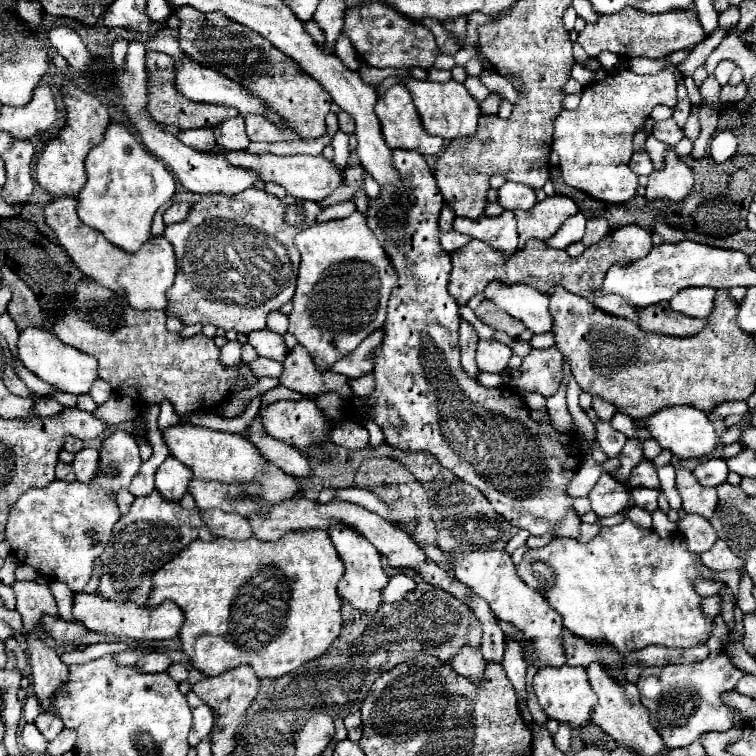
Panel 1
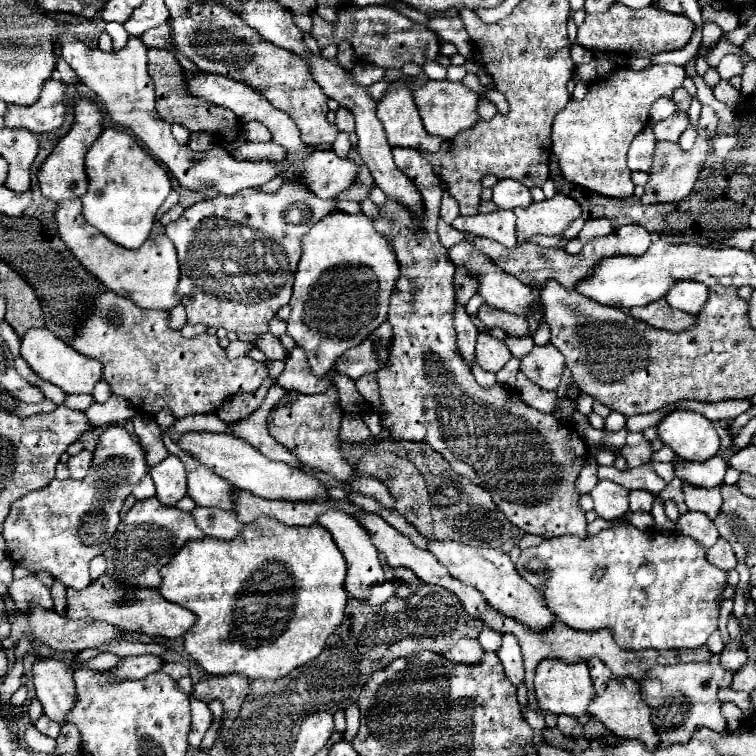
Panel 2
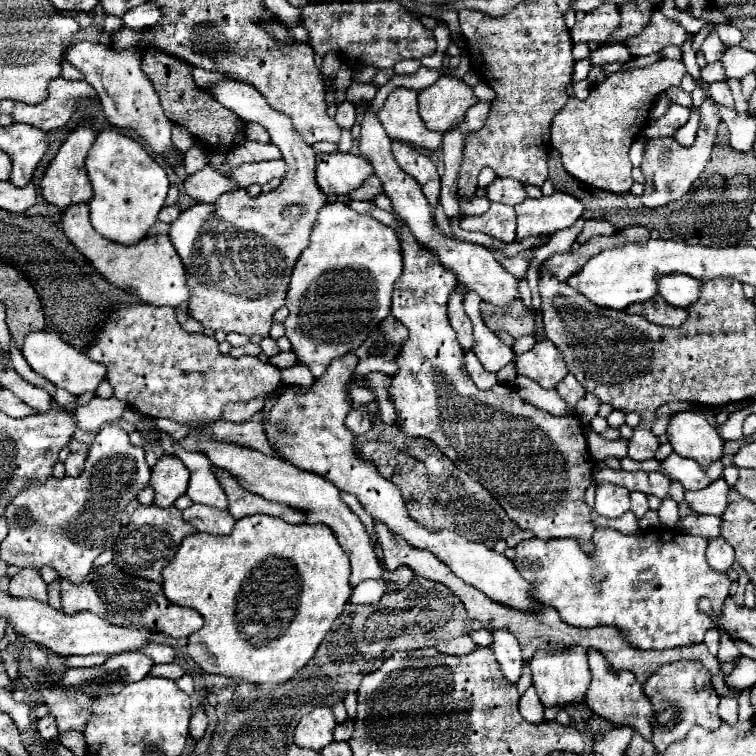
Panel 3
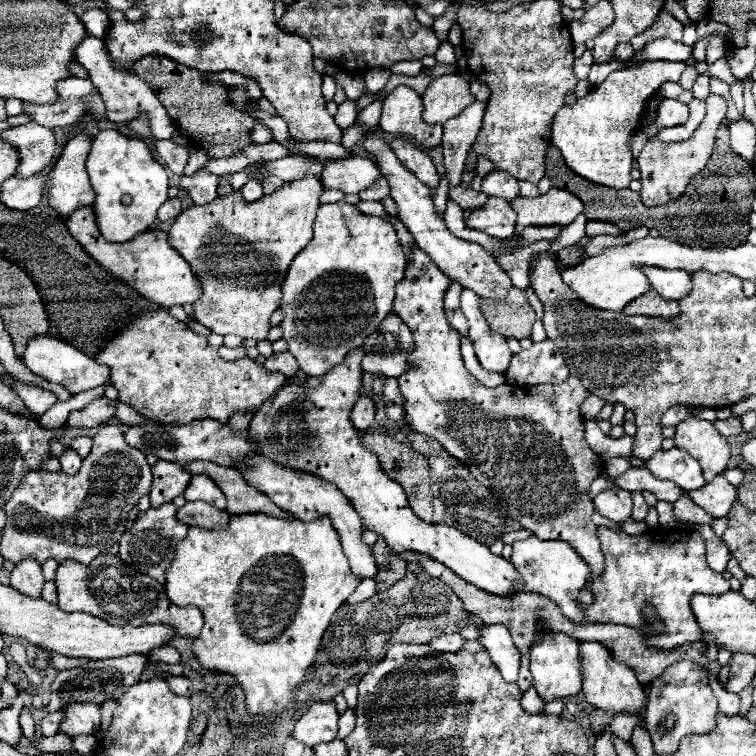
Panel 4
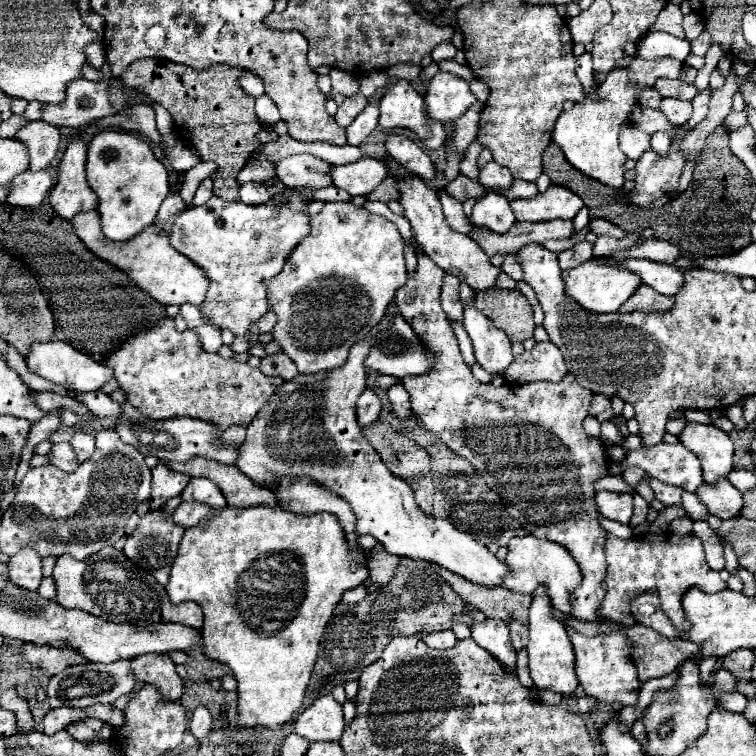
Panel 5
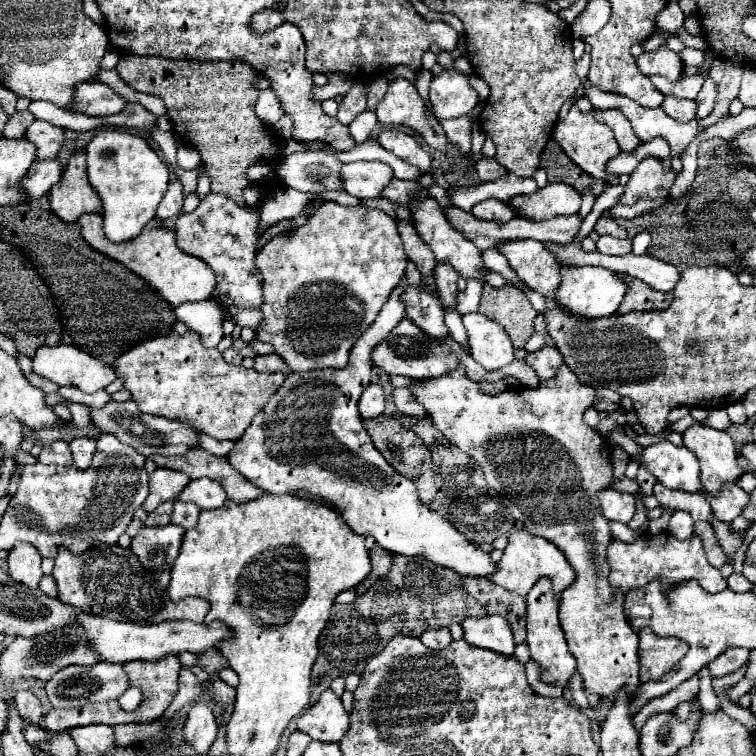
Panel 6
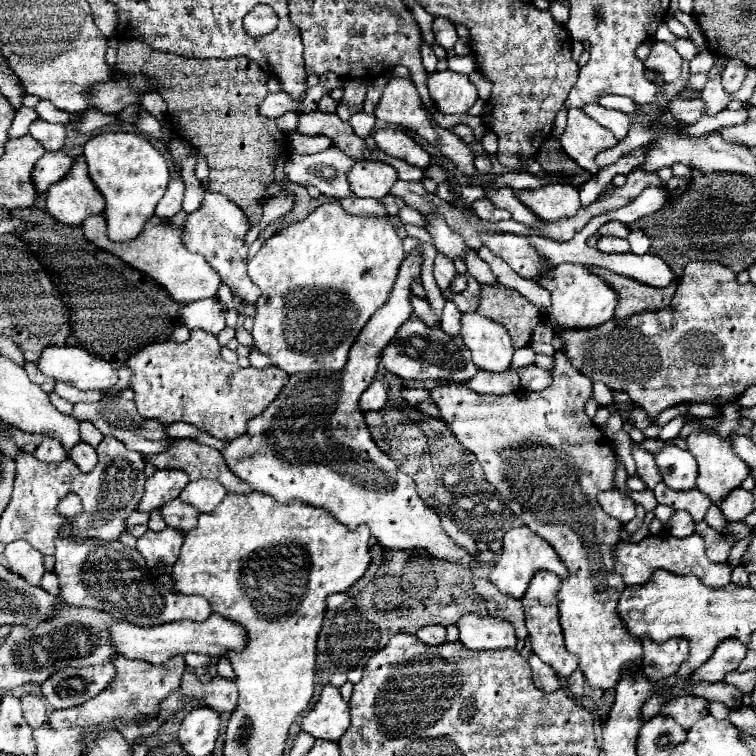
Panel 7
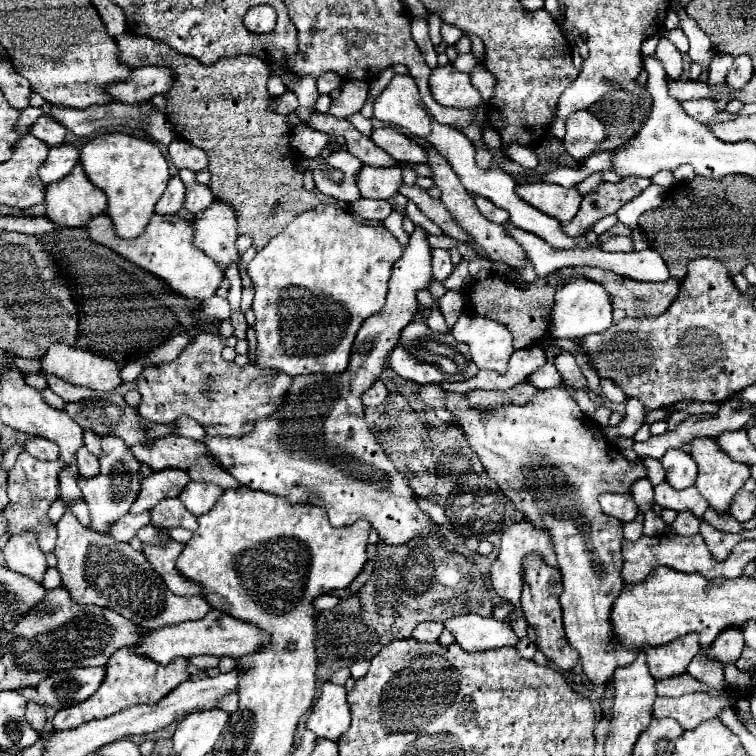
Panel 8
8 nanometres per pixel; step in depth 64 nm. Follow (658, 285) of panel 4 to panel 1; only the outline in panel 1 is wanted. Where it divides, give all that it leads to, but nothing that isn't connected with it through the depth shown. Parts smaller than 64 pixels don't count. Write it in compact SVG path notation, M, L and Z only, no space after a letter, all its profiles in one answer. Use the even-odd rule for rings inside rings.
M690 286L682 288L674 294L670 300L670 306L686 316L696 316L696 318L706 318L708 312L712 310L714 302L714 290L712 288L700 288L700 286Z

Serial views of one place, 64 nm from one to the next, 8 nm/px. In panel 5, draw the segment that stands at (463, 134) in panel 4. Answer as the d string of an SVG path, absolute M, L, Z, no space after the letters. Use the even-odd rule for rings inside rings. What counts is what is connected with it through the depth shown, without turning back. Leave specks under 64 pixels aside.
M476 102L476 104L472 104L472 108L468 108L468 112L466 112L464 116L460 116L458 120L454 120L454 124L456 124L454 146L456 146L458 152L466 152L466 150L468 150L468 144L476 138L482 106L484 106L484 104Z

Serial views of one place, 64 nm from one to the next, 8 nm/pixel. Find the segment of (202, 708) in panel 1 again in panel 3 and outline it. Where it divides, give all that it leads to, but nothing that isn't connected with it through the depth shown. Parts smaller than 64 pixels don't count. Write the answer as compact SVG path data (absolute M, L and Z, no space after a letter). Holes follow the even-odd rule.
M196 710L192 714L192 718L190 718L190 734L196 740L200 740L204 736L204 732L206 732L206 726L208 726L208 718L206 718L204 710Z

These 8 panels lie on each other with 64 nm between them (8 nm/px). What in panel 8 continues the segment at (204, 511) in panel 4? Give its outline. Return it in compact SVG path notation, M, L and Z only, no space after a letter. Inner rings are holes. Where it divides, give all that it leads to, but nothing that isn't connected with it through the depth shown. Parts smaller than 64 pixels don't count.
M164 498L150 510L150 524L156 528L186 528L196 530L198 522L196 516L192 516L184 504L180 504L178 498Z

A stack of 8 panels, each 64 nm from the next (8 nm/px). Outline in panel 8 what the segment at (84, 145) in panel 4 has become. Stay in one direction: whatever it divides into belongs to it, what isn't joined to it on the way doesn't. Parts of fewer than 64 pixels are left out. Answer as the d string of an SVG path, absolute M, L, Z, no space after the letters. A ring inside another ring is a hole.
M76 164L66 178L46 186L46 208L56 226L86 226L92 216L106 212L108 200Z

